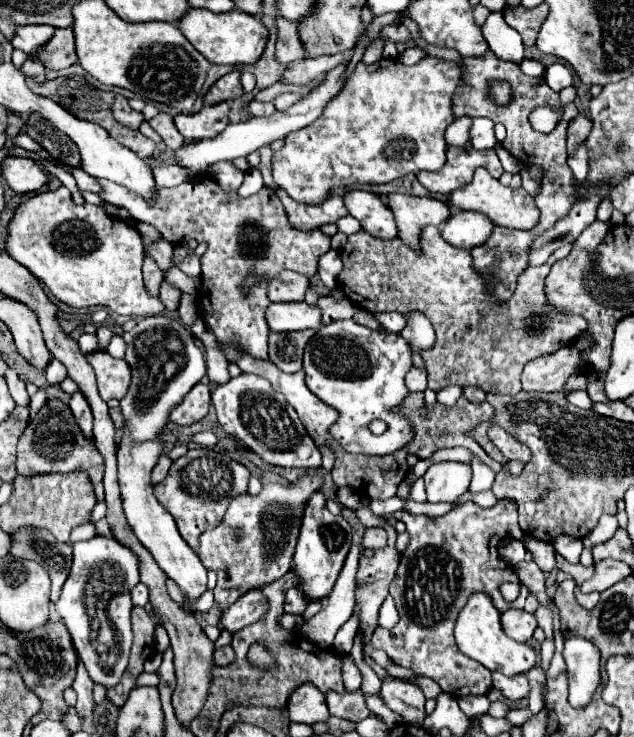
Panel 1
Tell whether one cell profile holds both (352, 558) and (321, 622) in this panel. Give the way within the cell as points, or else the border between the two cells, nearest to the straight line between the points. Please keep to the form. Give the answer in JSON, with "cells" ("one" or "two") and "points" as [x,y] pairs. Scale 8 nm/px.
{"cells":"one","points":[[342,593]]}

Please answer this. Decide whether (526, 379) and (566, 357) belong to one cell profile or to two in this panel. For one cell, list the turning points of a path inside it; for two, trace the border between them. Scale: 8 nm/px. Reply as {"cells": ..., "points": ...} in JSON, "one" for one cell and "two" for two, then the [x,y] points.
{"cells":"one","points":[[546,370]]}

